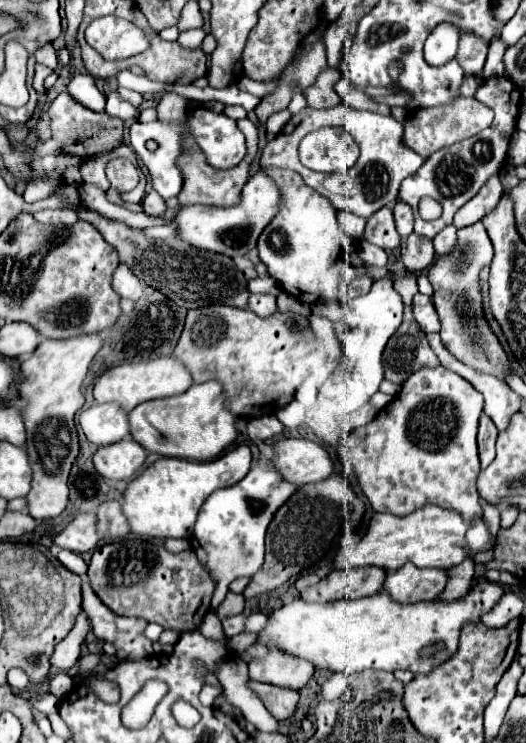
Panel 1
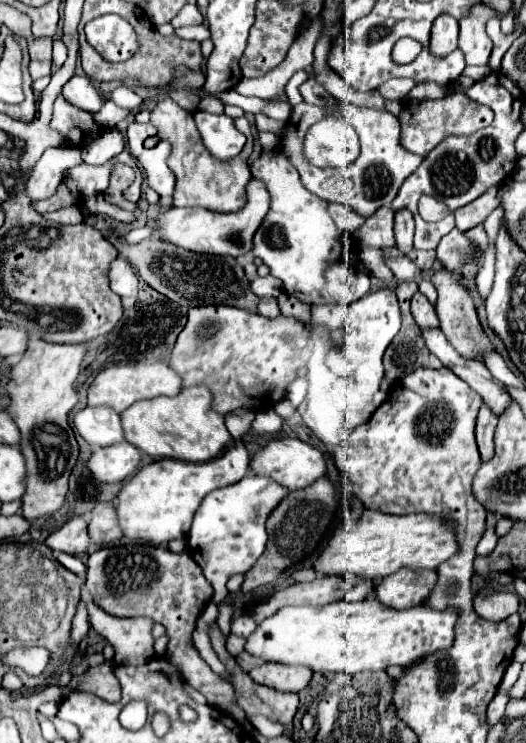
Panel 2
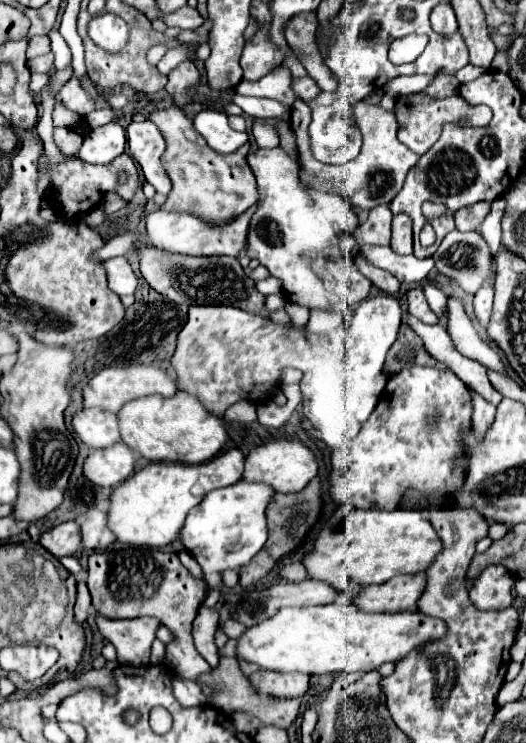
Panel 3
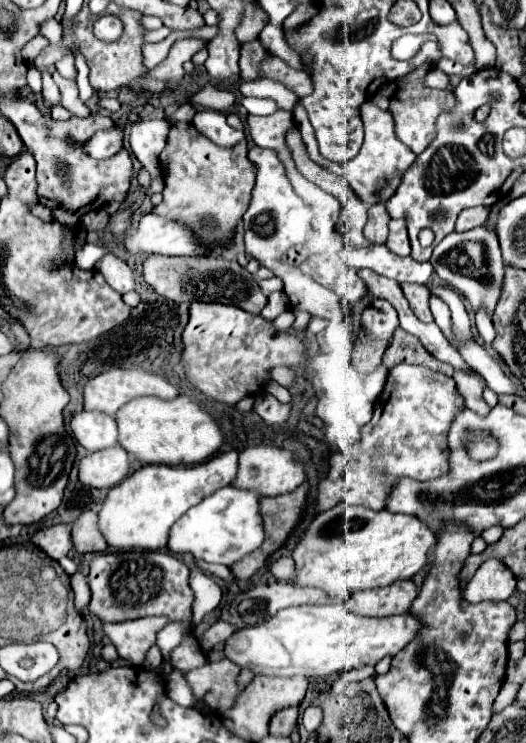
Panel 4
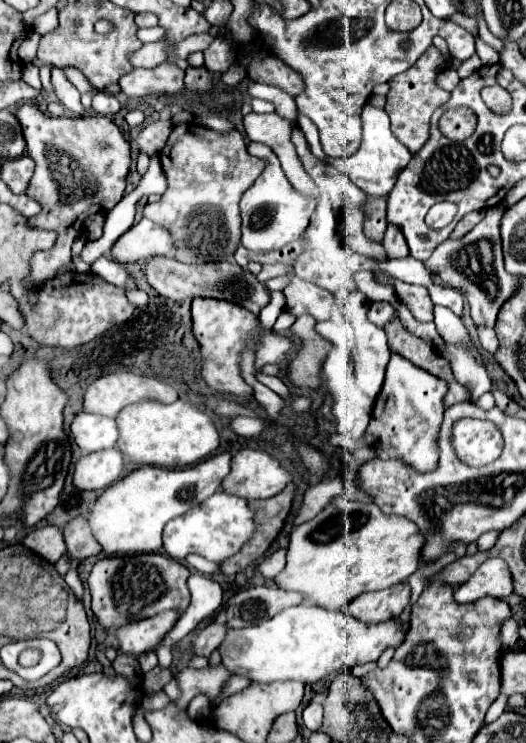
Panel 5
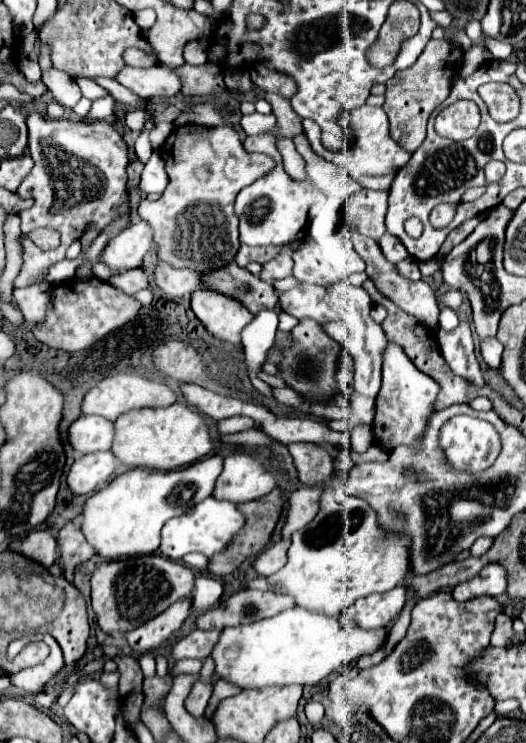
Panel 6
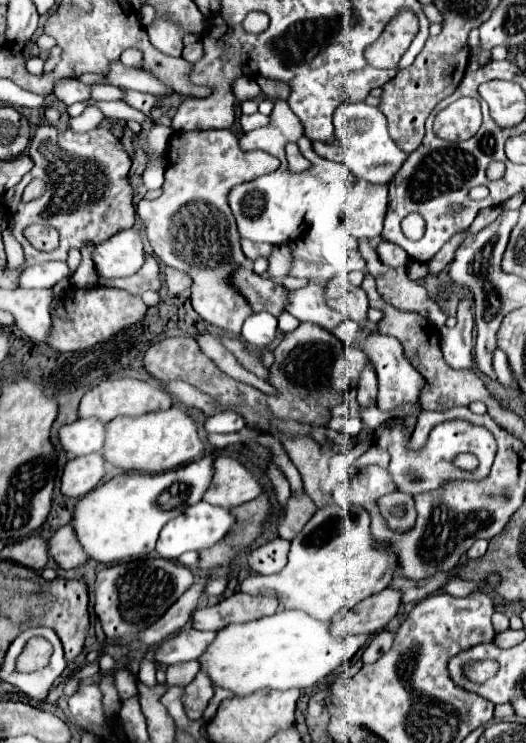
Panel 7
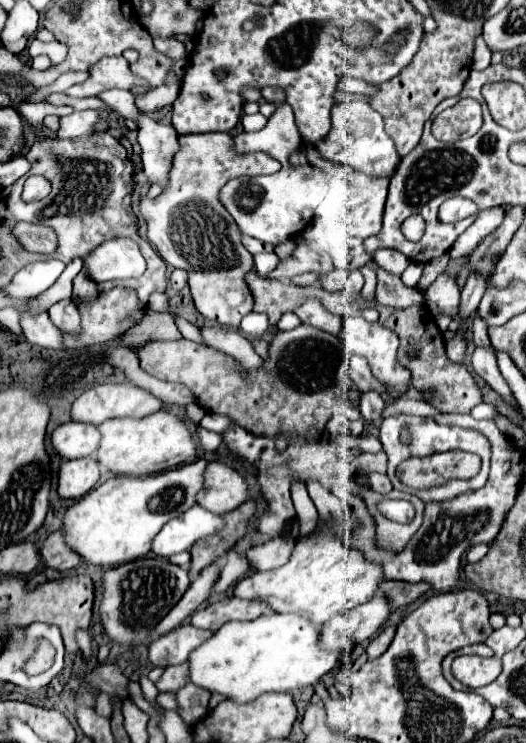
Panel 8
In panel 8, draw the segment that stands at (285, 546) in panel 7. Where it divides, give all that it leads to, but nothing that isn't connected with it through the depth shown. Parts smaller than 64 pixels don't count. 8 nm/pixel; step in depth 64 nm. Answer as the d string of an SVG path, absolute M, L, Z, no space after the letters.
M276 536L260 546L252 546L246 550L248 562L254 564L258 572L268 572L272 568L280 568L282 564L288 562L288 556L292 552L294 538L282 538Z

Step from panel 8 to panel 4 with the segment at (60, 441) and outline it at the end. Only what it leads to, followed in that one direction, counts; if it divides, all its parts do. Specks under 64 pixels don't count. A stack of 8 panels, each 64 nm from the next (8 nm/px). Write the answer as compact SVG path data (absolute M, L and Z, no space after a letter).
M84 402L82 411L74 414L70 428L72 428L76 440L88 452L104 450L104 448L110 448L118 442L116 420L104 412L84 410Z

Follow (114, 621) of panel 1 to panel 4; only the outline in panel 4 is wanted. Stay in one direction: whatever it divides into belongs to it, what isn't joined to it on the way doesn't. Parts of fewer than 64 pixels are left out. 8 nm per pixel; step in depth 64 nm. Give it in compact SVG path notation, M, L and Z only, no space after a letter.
M154 616L116 624L102 624L102 628L110 642L116 646L122 660L130 662L132 666L142 666L146 660L146 652L156 642L156 634L160 628L164 628L164 624L168 624L168 620L164 620L162 616Z

